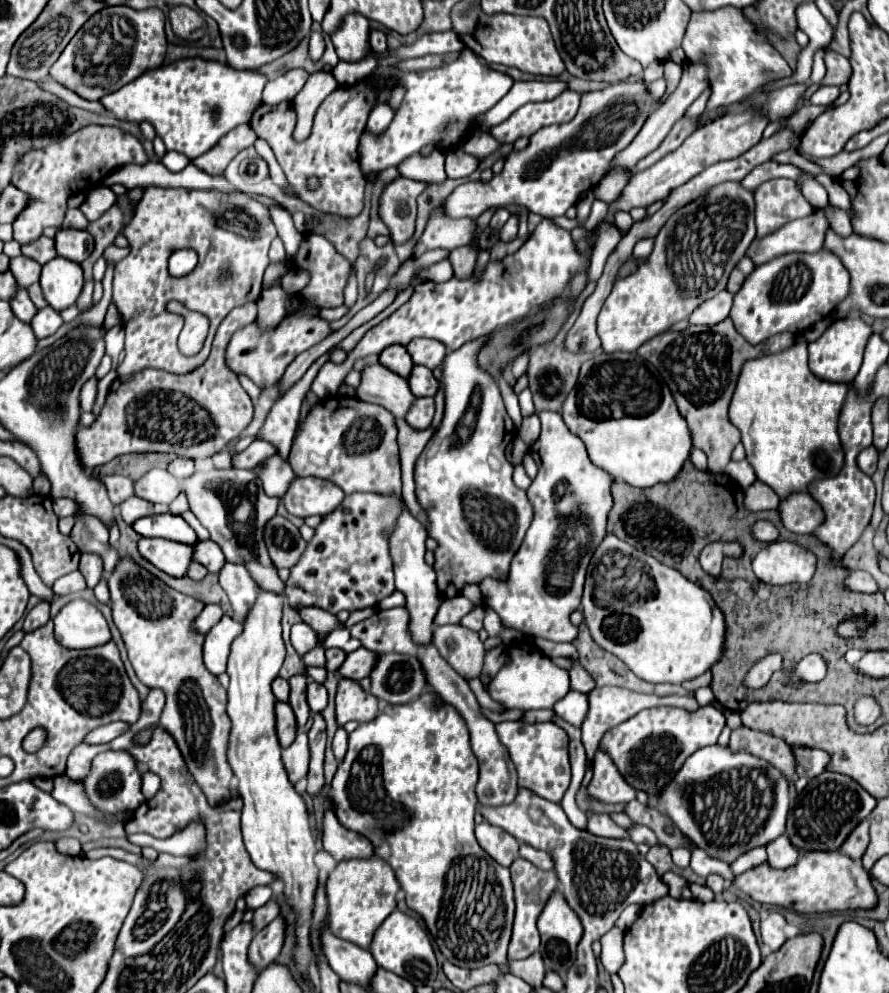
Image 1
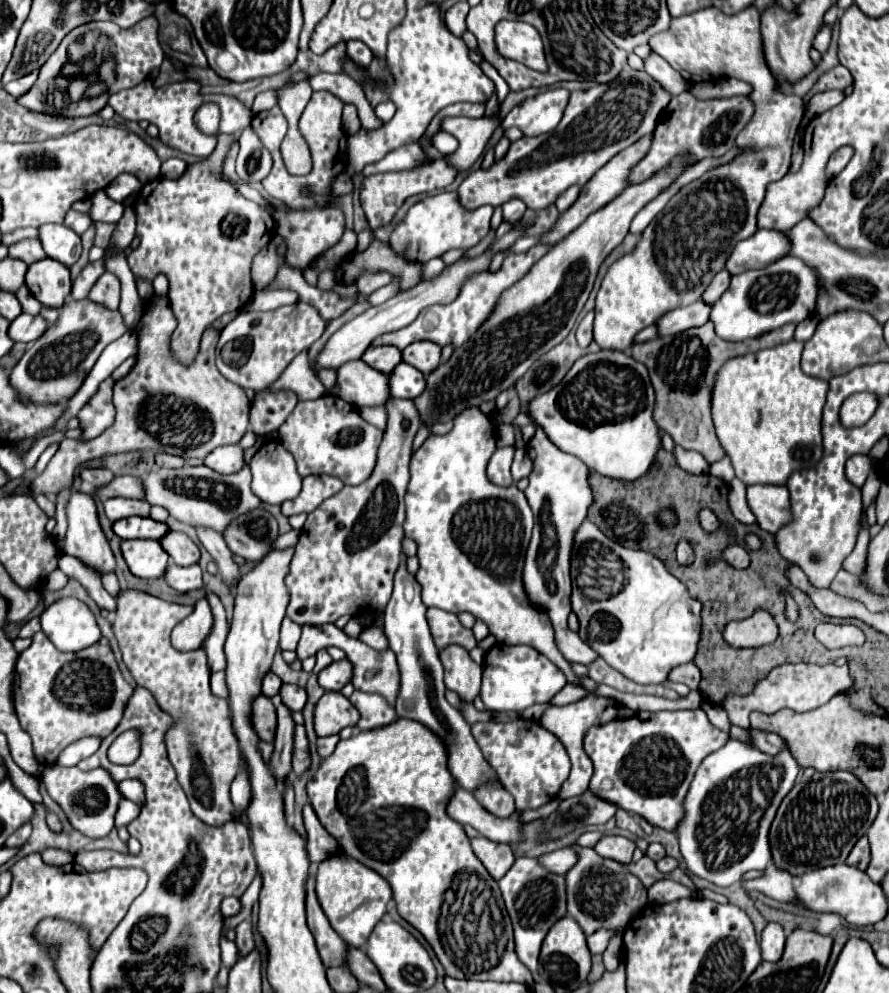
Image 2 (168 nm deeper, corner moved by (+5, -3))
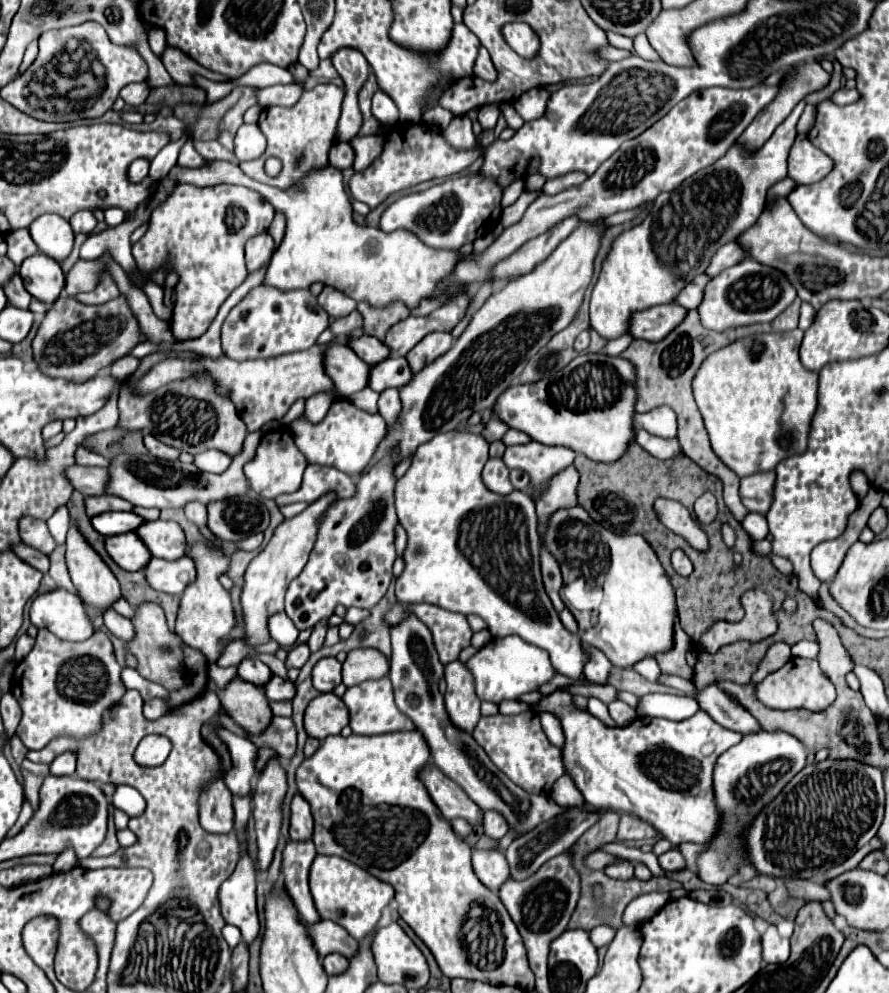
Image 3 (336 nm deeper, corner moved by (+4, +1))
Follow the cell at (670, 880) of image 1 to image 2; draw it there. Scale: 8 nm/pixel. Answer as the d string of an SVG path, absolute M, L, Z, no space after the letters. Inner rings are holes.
M672 879L658 881L656 885L652 885L648 889L650 903L670 903L670 901L678 901L678 899L684 899L684 897L692 899L692 897L696 897L696 891L684 887L678 881L672 881Z

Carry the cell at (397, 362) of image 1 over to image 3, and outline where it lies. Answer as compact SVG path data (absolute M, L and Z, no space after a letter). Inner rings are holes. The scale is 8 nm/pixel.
M361 335L361 337L353 337L347 343L367 365L375 365L375 363L379 363L379 361L389 357L389 347L383 345L377 337Z

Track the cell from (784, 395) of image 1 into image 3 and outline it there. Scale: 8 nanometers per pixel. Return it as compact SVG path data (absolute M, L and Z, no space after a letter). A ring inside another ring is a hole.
M801 329L785 333L757 333L737 339L701 363L693 377L693 397L701 411L715 455L739 477L753 471L773 471L781 459L801 455L807 449L811 419L817 409L817 373L805 369L799 361Z

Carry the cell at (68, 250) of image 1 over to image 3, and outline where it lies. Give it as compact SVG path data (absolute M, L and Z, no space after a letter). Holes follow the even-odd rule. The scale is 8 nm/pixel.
M55 213L39 215L29 225L29 233L39 251L55 261L63 261L73 249L73 229L69 221Z

